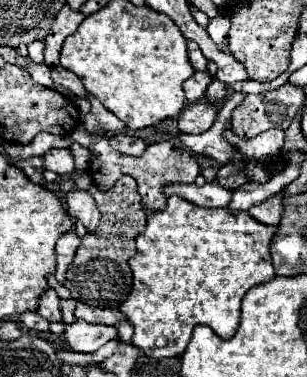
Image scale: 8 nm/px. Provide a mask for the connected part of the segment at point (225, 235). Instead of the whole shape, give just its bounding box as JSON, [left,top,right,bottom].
[120,195,284,359]

